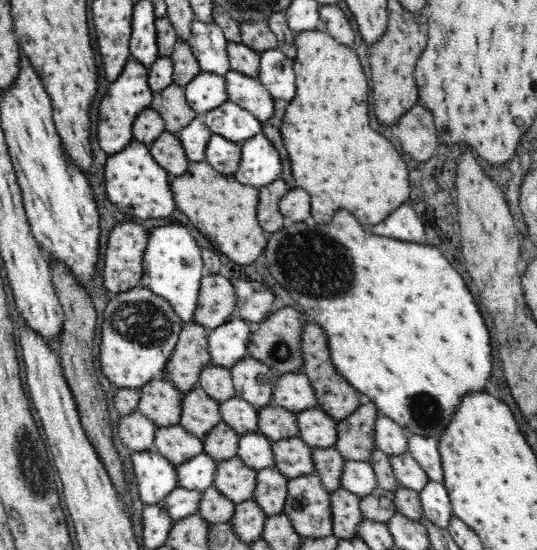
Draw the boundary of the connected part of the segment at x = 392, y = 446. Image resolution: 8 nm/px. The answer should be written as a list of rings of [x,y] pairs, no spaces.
[[[381,413],[376,414],[374,444],[389,456],[400,456],[408,453],[407,431],[402,429],[391,418]]]

